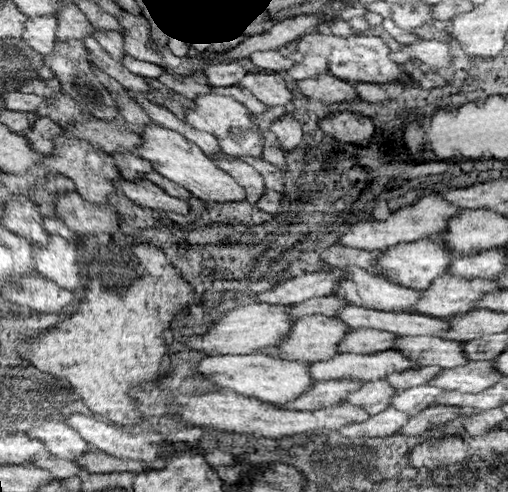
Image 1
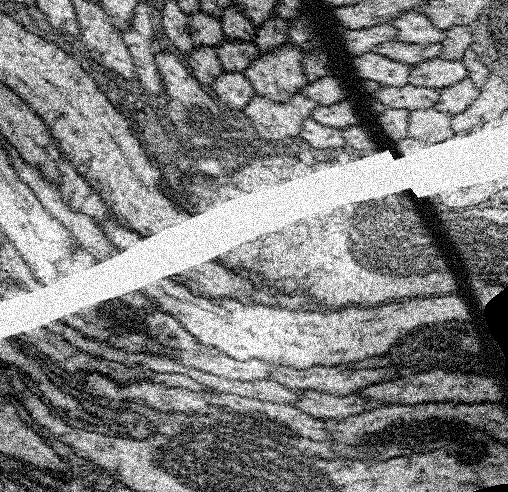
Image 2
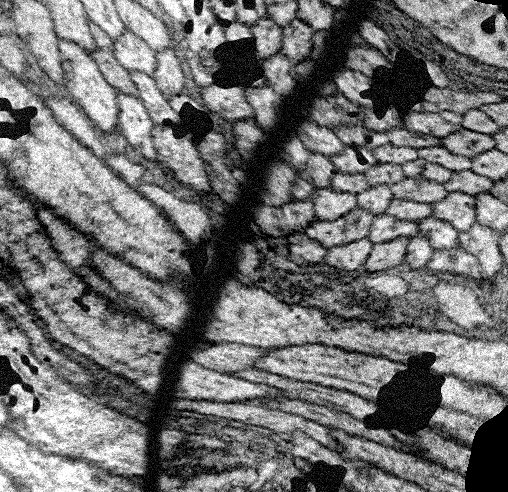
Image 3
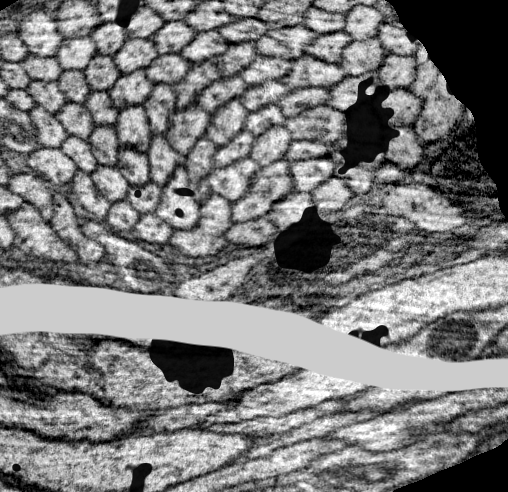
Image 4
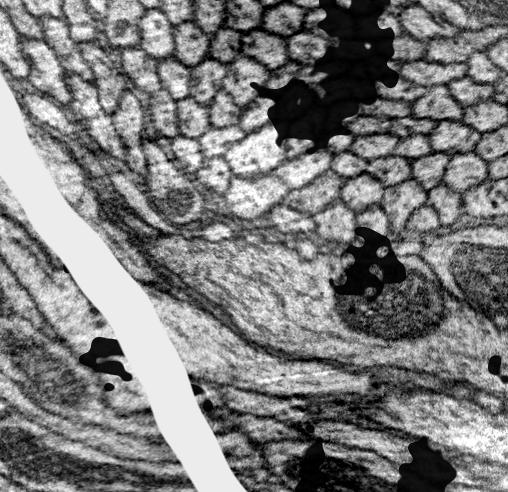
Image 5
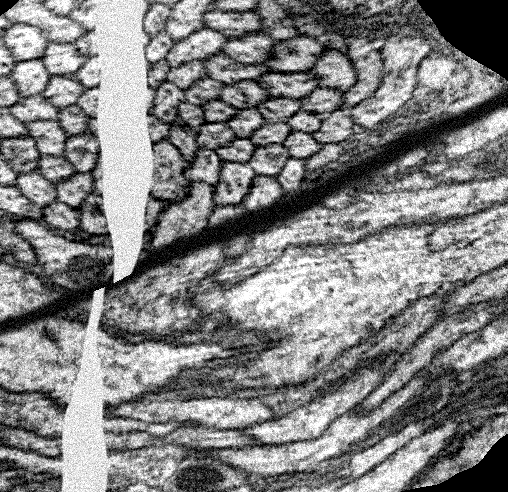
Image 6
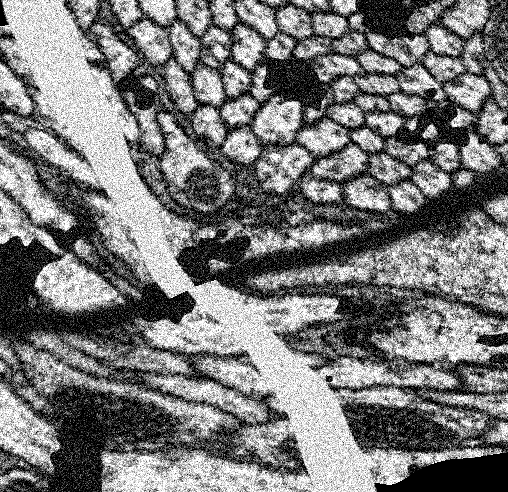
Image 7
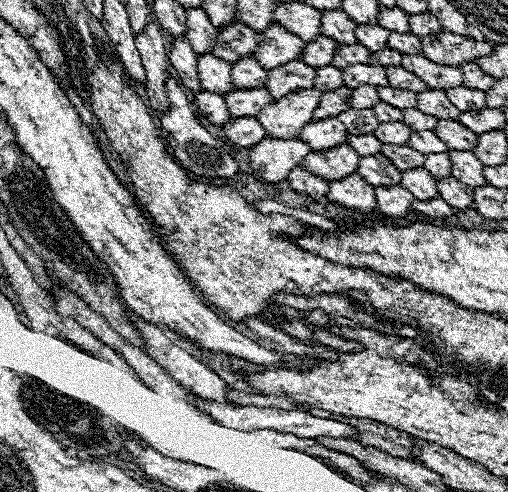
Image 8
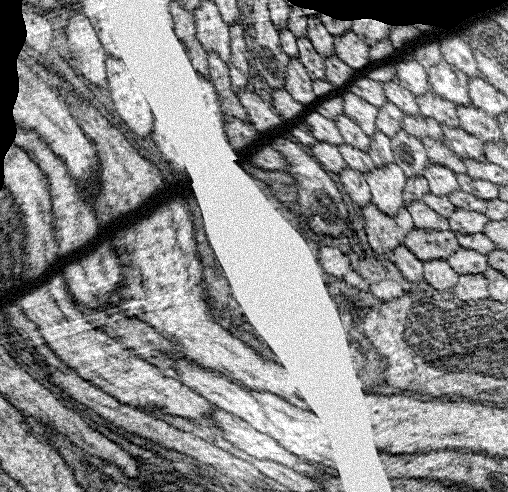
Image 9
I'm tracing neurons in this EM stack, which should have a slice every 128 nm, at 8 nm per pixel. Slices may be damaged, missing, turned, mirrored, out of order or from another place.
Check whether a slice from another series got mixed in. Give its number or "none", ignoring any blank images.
1

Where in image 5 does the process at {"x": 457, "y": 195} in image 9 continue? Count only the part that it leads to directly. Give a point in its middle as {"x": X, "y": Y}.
{"x": 364, "y": 126}

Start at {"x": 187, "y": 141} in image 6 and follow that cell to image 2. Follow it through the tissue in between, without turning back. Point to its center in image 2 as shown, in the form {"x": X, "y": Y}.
{"x": 317, "y": 63}

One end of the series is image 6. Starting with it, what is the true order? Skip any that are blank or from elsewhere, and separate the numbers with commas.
6, 8, 7, 5, 2, 9, 4, 3

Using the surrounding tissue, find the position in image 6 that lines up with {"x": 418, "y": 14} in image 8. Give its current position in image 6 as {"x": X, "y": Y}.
{"x": 155, "y": 18}

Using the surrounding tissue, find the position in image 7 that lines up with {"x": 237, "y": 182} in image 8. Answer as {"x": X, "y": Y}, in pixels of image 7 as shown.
{"x": 231, "y": 200}

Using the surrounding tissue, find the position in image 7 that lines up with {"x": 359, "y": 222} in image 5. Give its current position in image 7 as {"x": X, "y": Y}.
{"x": 400, "y": 203}

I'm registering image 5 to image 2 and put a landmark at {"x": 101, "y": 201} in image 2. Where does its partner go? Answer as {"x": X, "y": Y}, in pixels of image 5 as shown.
{"x": 68, "y": 302}

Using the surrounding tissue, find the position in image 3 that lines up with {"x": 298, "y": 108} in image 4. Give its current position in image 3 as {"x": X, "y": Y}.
{"x": 407, "y": 167}

